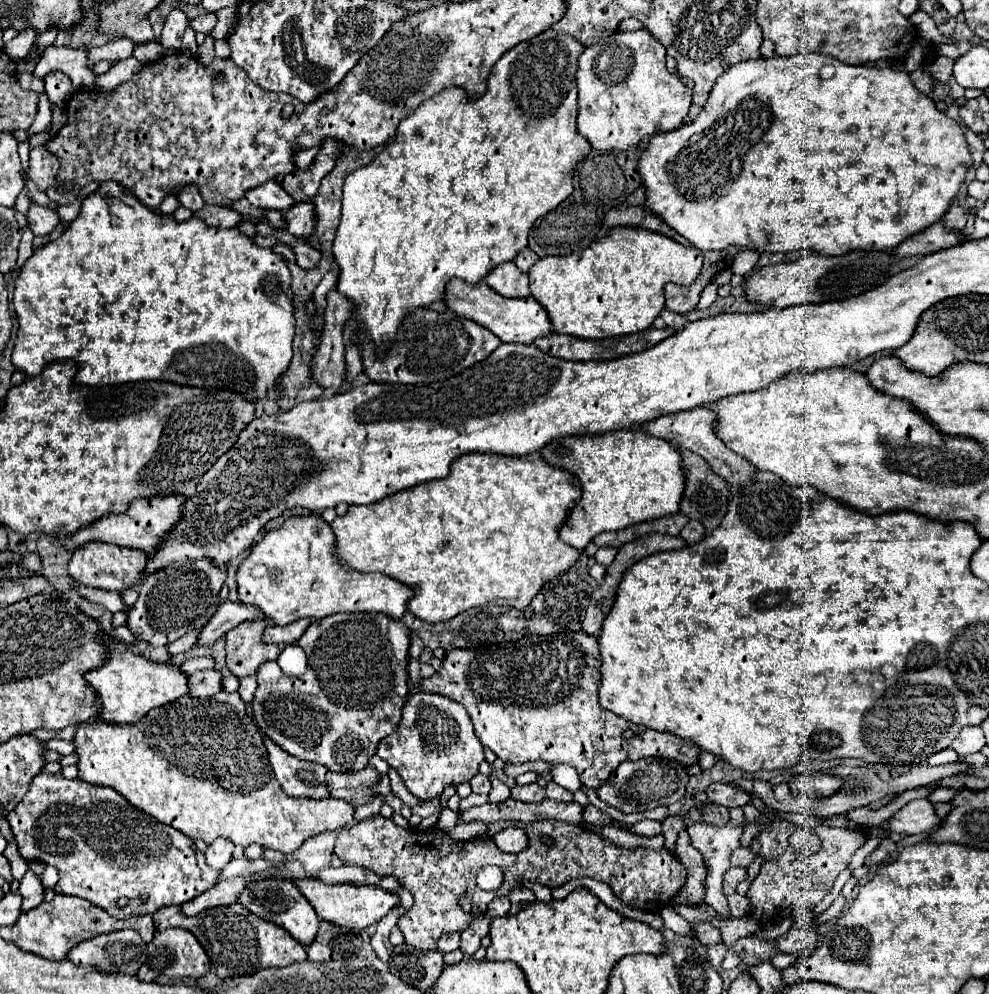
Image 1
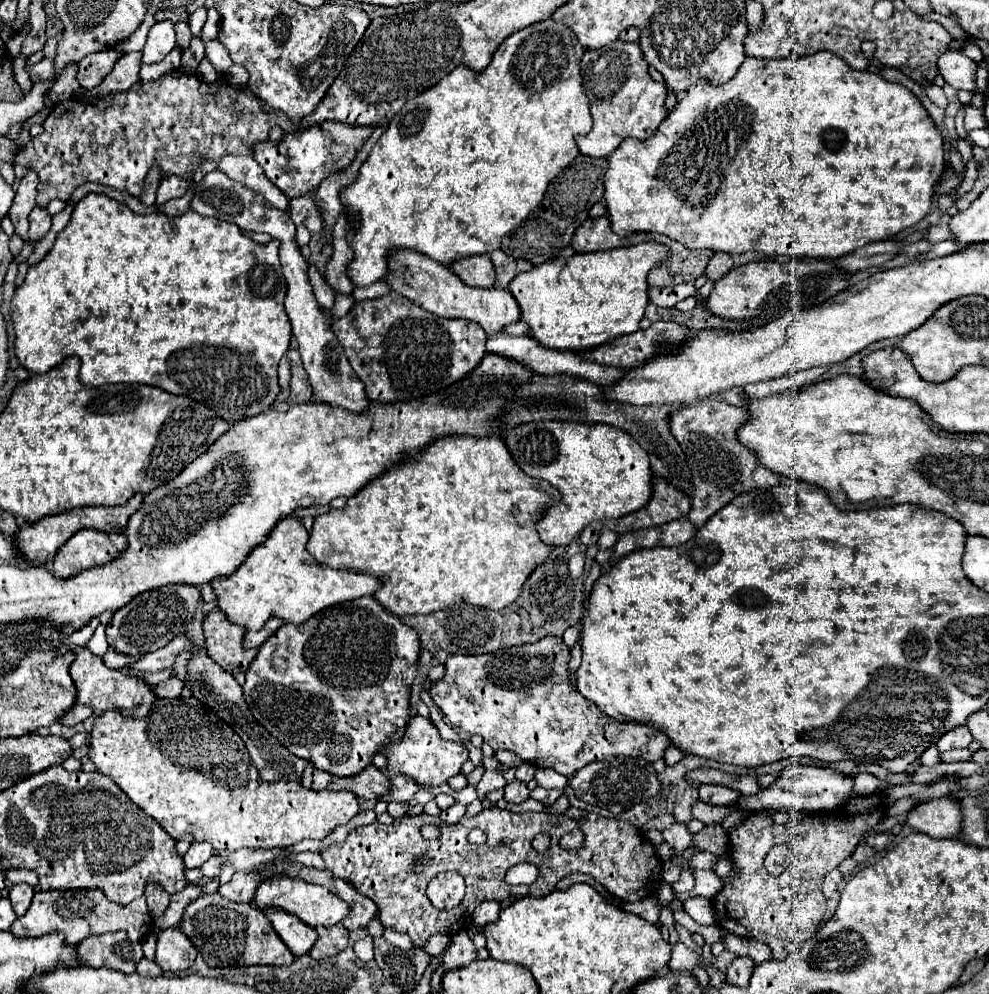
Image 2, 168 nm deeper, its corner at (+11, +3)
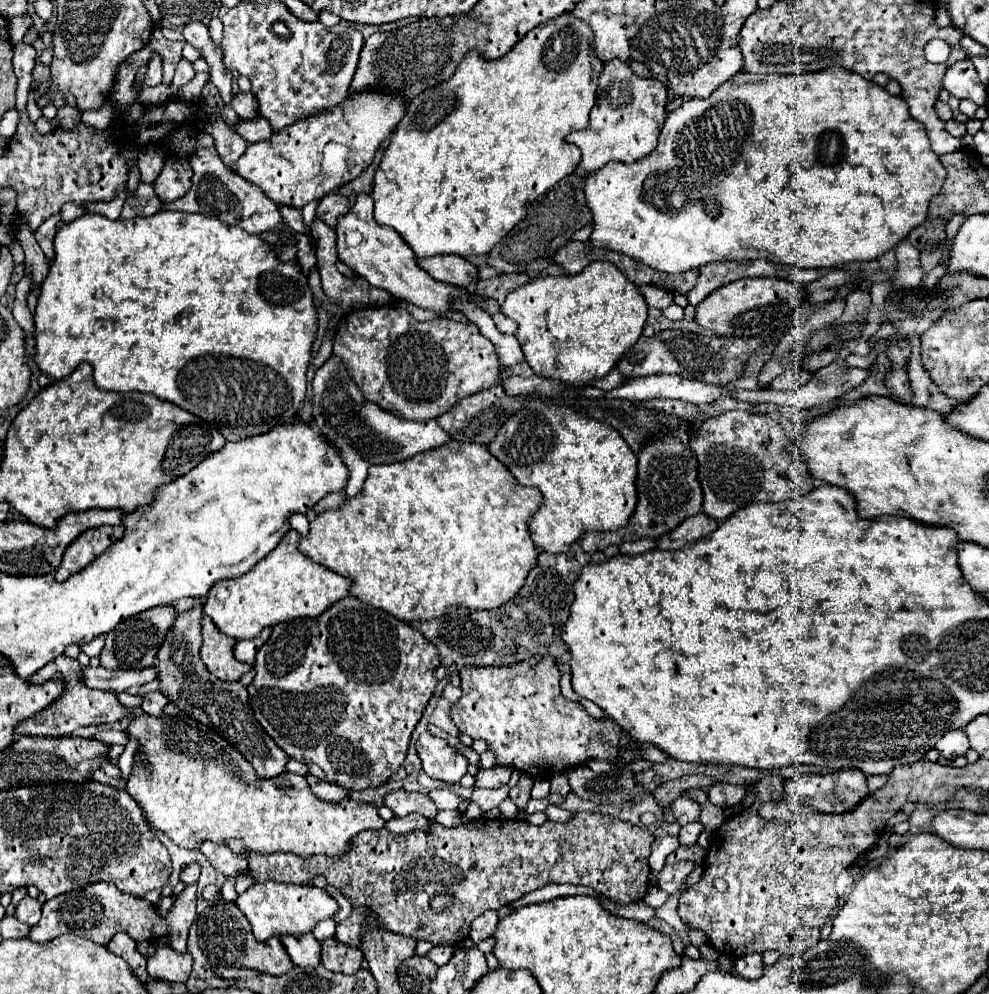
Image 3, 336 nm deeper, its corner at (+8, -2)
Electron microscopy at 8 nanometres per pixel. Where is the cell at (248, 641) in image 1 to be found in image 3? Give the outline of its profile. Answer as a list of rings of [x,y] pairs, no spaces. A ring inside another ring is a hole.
[[[202,616],[202,636],[204,644],[200,650],[202,662],[206,668],[220,680],[238,680],[242,674],[252,670],[252,664],[244,664],[236,660],[234,656],[234,646],[236,640],[222,634],[216,624],[212,624],[210,616]]]

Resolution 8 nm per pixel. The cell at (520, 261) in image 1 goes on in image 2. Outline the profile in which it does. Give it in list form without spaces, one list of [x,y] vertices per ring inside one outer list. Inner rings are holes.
[[[493,251],[491,253],[491,263],[495,267],[495,273],[497,273],[497,279],[495,279],[495,287],[497,289],[507,289],[507,285],[511,283],[511,279],[521,273],[521,271],[527,271],[531,269],[533,265],[527,263],[527,261],[515,261],[511,257],[507,257],[503,251]]]

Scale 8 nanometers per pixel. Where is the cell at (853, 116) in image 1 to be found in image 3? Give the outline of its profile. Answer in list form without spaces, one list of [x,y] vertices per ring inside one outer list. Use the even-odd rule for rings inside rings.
[[[830,66],[818,72],[806,74],[752,74],[738,72],[732,80],[724,82],[710,98],[694,98],[682,102],[680,108],[668,114],[658,146],[644,158],[624,164],[608,162],[586,180],[586,200],[594,212],[594,232],[590,242],[596,248],[608,248],[636,258],[638,262],[656,268],[666,274],[678,274],[688,268],[700,268],[716,260],[772,260],[780,264],[792,264],[802,268],[832,268],[854,260],[872,260],[898,242],[902,242],[928,214],[928,204],[944,184],[946,170],[940,158],[932,152],[924,124],[908,114],[908,106],[900,96],[890,96],[882,86],[864,80],[852,70],[842,66]]]

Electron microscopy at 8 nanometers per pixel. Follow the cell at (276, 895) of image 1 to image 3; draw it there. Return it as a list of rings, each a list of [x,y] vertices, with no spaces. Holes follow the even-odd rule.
[[[312,934],[282,936],[280,940],[290,960],[296,966],[318,966],[320,964],[320,942]]]

